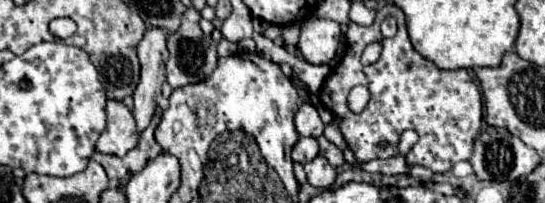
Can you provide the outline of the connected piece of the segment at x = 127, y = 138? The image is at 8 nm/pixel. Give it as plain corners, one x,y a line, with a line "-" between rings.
107,101
107,127
97,141
97,151
123,157
129,149
137,147
137,125
131,111
123,101

